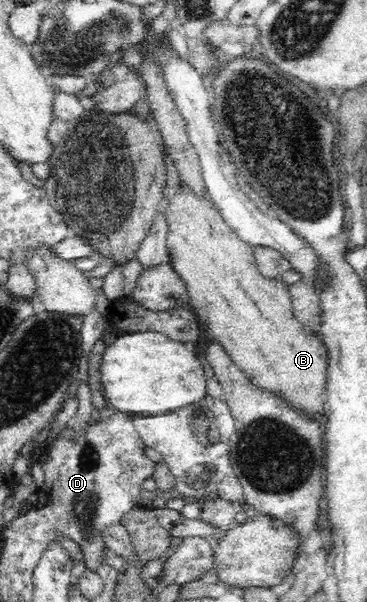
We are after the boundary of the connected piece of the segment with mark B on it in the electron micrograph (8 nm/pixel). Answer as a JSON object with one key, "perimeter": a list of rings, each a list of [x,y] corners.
{"perimeter":[[[143,58],[139,67],[148,94],[145,102],[156,117],[156,123],[164,139],[168,154],[174,162],[183,183],[167,192],[164,200],[168,200],[168,256],[172,257],[174,269],[178,271],[182,281],[186,283],[189,293],[187,305],[199,318],[199,322],[205,329],[210,330],[214,342],[220,343],[225,353],[234,361],[234,365],[242,370],[252,386],[257,386],[263,392],[269,392],[281,400],[283,404],[297,410],[301,416],[309,416],[320,420],[324,414],[324,392],[328,381],[328,349],[320,342],[319,333],[312,333],[294,317],[291,297],[288,291],[289,285],[280,278],[268,278],[257,267],[257,262],[252,246],[244,242],[227,220],[219,213],[220,206],[213,202],[209,196],[206,183],[204,182],[203,170],[196,150],[190,142],[187,125],[181,113],[168,92],[165,80],[161,76],[161,70],[155,60]]]}

